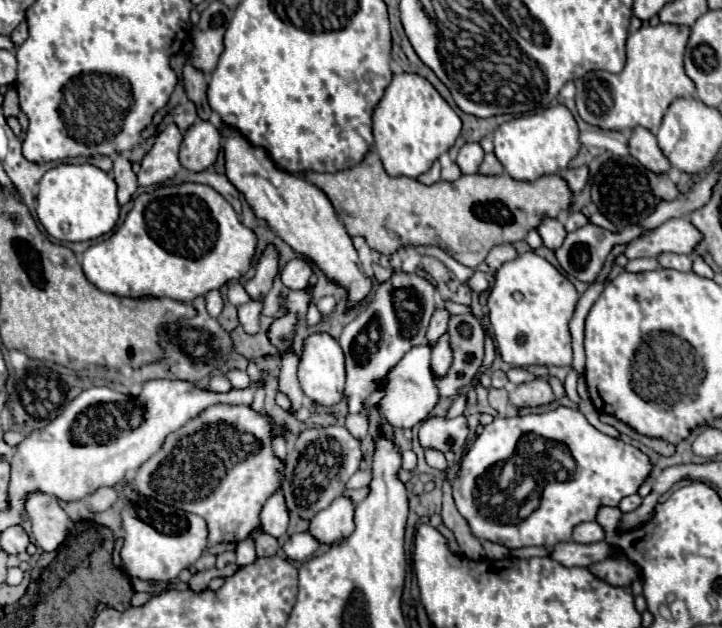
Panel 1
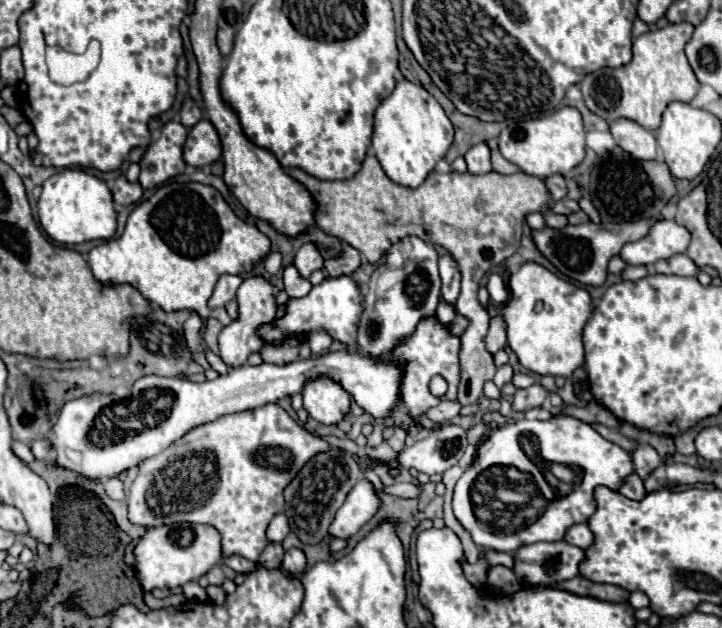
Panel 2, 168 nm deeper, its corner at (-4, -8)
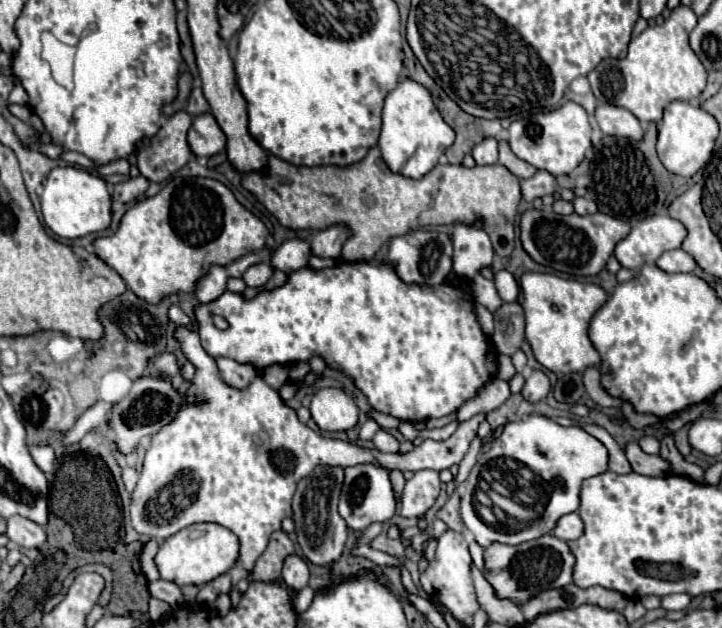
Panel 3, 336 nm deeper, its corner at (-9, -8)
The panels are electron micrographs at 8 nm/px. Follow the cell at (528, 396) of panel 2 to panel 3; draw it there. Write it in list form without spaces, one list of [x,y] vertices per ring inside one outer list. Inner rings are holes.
[[[533,371],[527,377],[527,381],[525,381],[523,389],[521,389],[521,395],[523,395],[523,399],[535,403],[535,401],[545,399],[547,393],[549,393],[549,389],[551,389],[551,383],[549,383],[547,375],[543,371]]]

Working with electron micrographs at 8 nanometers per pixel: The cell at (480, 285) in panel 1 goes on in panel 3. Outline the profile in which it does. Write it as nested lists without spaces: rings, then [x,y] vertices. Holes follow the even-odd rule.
[[[497,271],[495,273],[495,287],[499,291],[499,297],[503,303],[513,303],[519,299],[519,283],[509,271]]]

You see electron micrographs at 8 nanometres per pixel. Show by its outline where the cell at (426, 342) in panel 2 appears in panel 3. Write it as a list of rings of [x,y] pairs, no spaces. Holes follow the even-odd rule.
[[[341,261],[323,271],[305,267],[291,273],[283,287],[261,293],[251,301],[225,291],[217,301],[201,305],[195,315],[201,345],[211,357],[217,359],[223,355],[265,369],[273,363],[299,363],[309,361],[313,355],[321,355],[327,365],[343,369],[345,375],[353,377],[355,385],[367,395],[375,411],[411,423],[445,417],[457,411],[497,373],[497,355],[477,323],[469,285],[461,279],[457,279],[457,285],[407,285],[395,275],[389,263],[373,265],[365,261]],[[215,317],[221,317],[229,329],[219,329]]]

